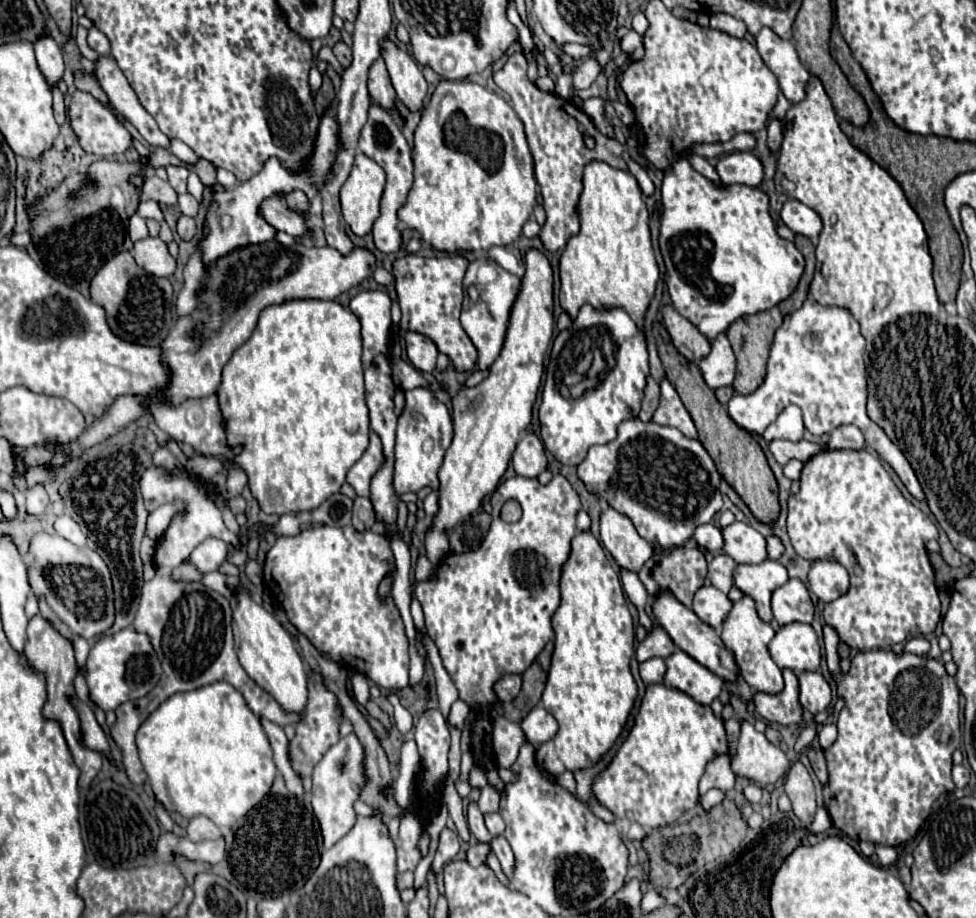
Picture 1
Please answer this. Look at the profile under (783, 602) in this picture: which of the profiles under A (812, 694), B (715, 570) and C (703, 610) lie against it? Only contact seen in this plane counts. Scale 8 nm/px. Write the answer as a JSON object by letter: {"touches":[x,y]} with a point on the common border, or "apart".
{"A":"apart","B":"apart","C":"apart"}

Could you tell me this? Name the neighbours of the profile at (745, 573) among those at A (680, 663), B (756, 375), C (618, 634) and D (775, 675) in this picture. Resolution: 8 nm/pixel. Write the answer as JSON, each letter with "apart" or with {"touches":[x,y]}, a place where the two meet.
{"A":"apart","B":"apart","C":"apart","D":{"touches":[756,609]}}

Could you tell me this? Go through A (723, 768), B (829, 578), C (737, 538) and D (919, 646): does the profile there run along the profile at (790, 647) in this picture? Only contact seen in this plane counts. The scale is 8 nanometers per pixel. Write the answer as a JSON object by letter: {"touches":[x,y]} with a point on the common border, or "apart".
{"A":"apart","B":"apart","C":"apart","D":"apart"}

